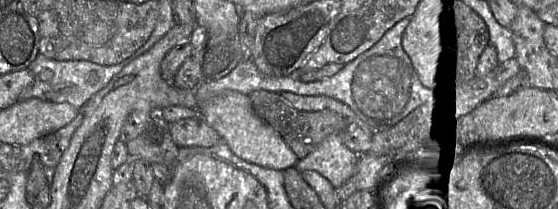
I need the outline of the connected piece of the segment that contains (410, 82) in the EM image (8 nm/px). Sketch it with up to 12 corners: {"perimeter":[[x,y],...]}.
{"perimeter":[[411,17],[335,75],[267,77],[251,59],[199,83],[197,106],[224,91],[328,96],[369,129],[398,123],[435,93],[402,47]]}

